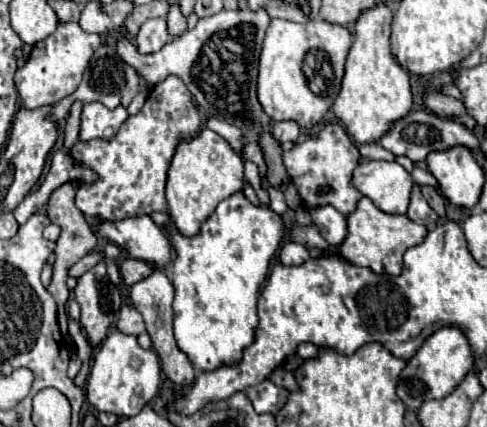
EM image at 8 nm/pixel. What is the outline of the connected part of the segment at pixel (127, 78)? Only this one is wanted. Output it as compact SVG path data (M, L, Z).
M102 43L102 45L94 51L94 55L92 55L92 59L90 59L90 63L88 63L88 67L86 67L86 71L84 71L84 79L82 79L80 87L78 87L70 97L62 99L62 101L56 105L56 109L54 109L54 113L52 113L52 119L64 119L64 117L68 115L70 105L72 105L74 101L78 101L78 99L80 99L82 103L100 101L100 103L104 103L108 109L114 109L116 105L128 107L128 103L136 97L138 89L140 89L140 75L136 73L136 69L130 67L130 65L114 51L114 47L110 47L110 43Z

